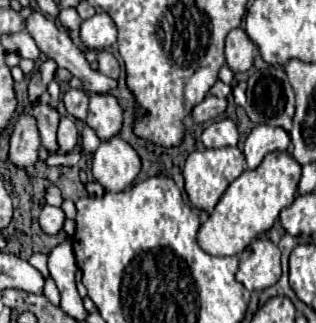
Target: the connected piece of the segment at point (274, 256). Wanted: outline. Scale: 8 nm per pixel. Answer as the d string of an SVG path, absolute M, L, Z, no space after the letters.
M270 238L252 240L240 256L236 278L250 292L274 286L280 278L280 248Z

